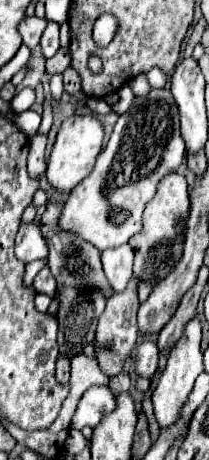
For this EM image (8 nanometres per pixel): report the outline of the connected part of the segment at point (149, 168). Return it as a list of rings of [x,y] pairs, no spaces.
[[[152,88],[144,96],[134,96],[130,110],[120,114],[106,148],[98,154],[94,170],[70,192],[60,216],[60,228],[78,232],[86,242],[94,244],[100,252],[126,244],[134,234],[140,232],[144,206],[156,194],[160,180],[166,174],[176,172],[182,162],[184,162],[184,144],[178,132],[178,106],[174,104],[170,90]]]

